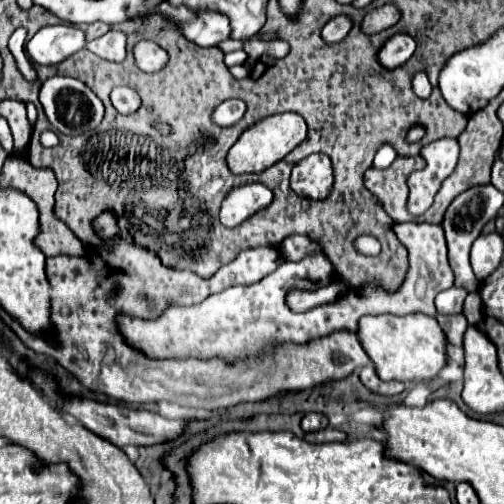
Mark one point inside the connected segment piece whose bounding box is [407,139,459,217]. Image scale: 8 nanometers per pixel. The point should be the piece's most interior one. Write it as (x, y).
(441, 156)

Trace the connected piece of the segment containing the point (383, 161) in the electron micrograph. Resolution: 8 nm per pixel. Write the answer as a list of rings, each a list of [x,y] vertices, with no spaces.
[[[382,145],[375,155],[372,167],[377,169],[385,169],[392,164],[396,157],[396,151],[391,145]]]

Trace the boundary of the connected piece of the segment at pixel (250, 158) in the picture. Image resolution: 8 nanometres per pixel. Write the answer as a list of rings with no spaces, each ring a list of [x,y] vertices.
[[[279,113],[261,119],[253,127],[249,127],[239,141],[229,149],[227,163],[231,173],[259,173],[283,159],[287,153],[297,147],[307,136],[307,125],[303,117],[297,113]]]

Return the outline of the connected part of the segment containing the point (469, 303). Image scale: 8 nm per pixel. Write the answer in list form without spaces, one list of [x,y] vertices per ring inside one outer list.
[[[473,291],[473,293],[467,295],[461,313],[467,317],[469,325],[477,325],[477,321],[483,317],[483,305],[481,305],[481,299],[479,299],[477,291]]]

